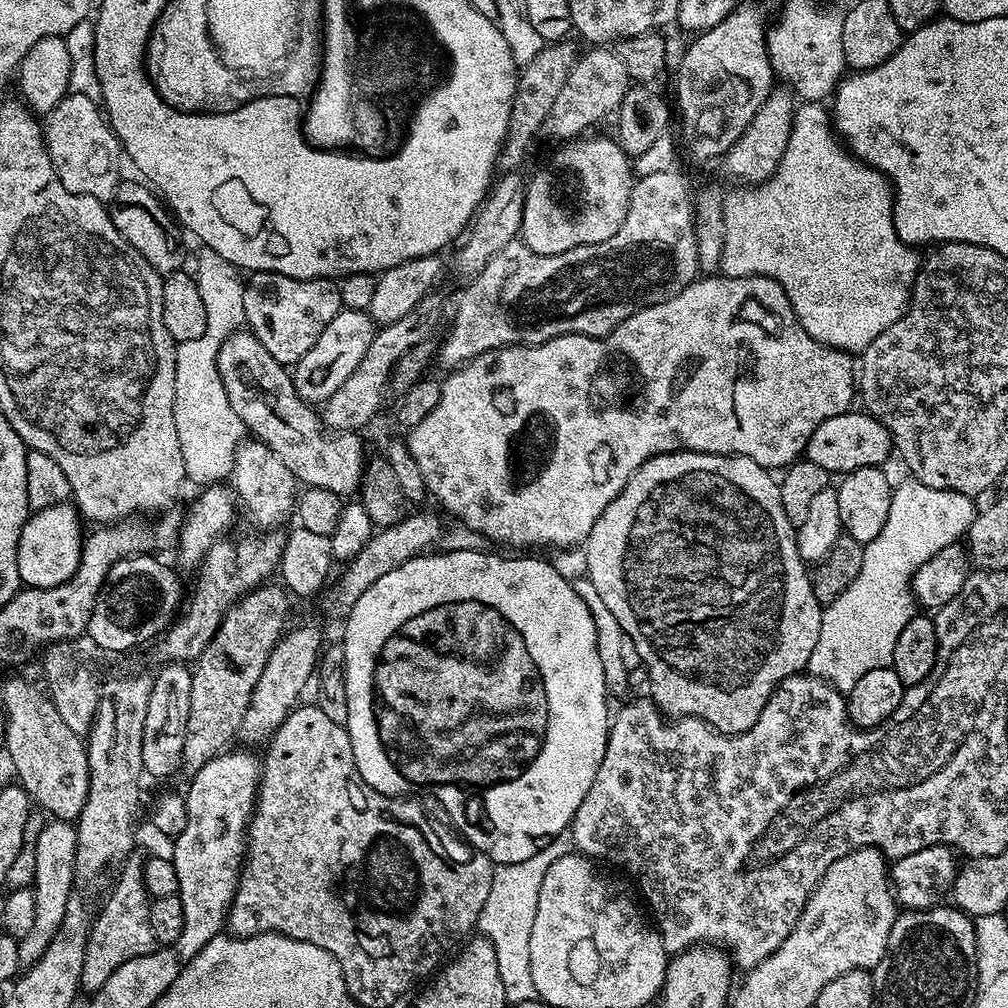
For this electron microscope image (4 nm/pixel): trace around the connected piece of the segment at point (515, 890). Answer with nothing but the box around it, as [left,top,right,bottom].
[478,835,573,1006]

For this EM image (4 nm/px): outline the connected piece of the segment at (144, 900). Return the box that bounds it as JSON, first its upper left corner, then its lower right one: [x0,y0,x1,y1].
[80,852,158,994]

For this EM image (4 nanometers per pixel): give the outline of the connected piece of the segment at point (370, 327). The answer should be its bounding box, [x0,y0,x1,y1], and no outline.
[292,308,374,406]

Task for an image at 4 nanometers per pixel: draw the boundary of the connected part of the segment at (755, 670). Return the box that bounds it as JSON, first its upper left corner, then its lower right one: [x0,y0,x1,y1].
[582,452,824,732]

